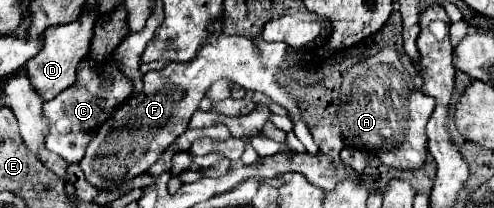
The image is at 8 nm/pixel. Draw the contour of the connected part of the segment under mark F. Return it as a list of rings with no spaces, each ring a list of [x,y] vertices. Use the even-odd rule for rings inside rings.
[[[220,35],[218,43],[204,45],[198,55],[188,63],[170,63],[160,71],[150,71],[144,75],[144,89],[134,93],[124,101],[112,117],[100,127],[94,141],[88,145],[80,167],[86,175],[86,181],[98,191],[110,191],[116,185],[124,185],[134,177],[146,173],[158,157],[168,149],[168,145],[186,131],[192,113],[198,109],[198,103],[204,99],[206,89],[218,79],[230,79],[246,91],[266,93],[272,101],[288,109],[290,119],[294,121],[293,132],[304,143],[308,153],[318,153],[318,147],[310,137],[310,132],[301,119],[301,112],[294,99],[286,95],[284,87],[278,85],[278,73],[284,61],[288,45],[286,43],[266,43],[264,39],[248,37],[228,37]]]

